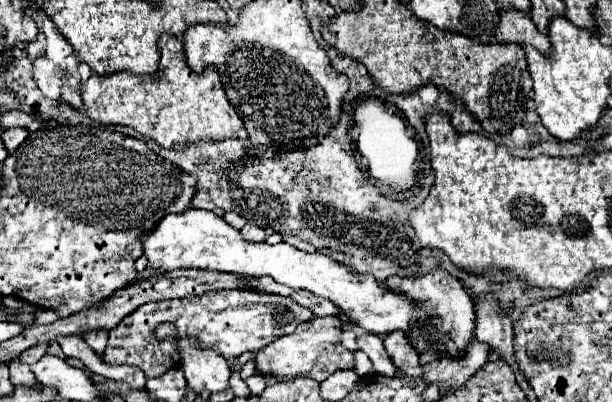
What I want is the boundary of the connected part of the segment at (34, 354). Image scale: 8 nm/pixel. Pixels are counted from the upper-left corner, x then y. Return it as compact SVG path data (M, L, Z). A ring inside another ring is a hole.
M45 343L45 349L43 349L43 345L33 345L33 349L27 349L27 351L21 355L21 361L27 363L27 365L33 365L35 361L39 361L39 359L47 353L47 347L49 347L49 343Z

